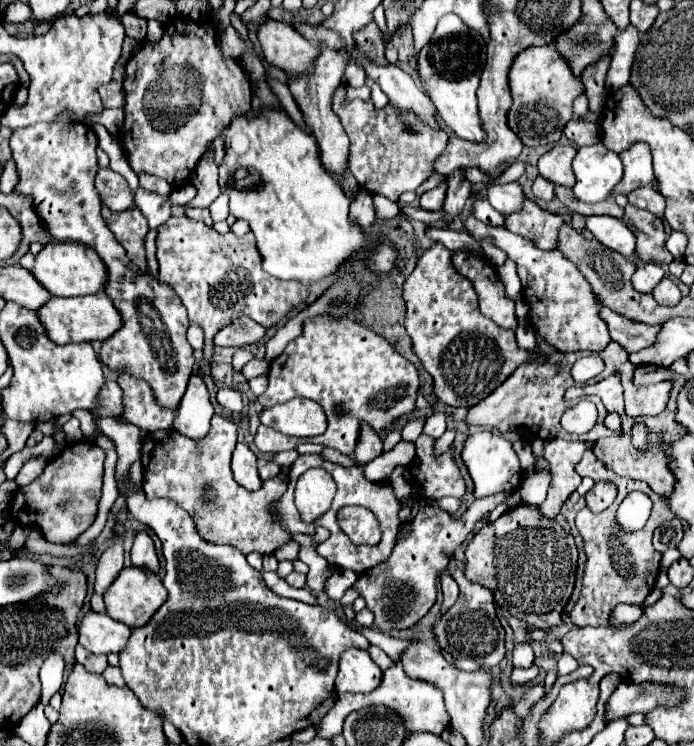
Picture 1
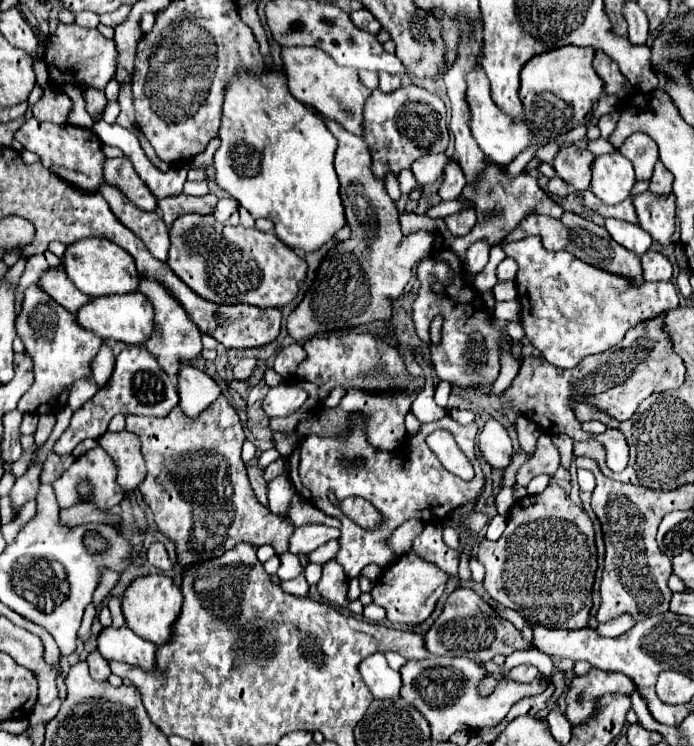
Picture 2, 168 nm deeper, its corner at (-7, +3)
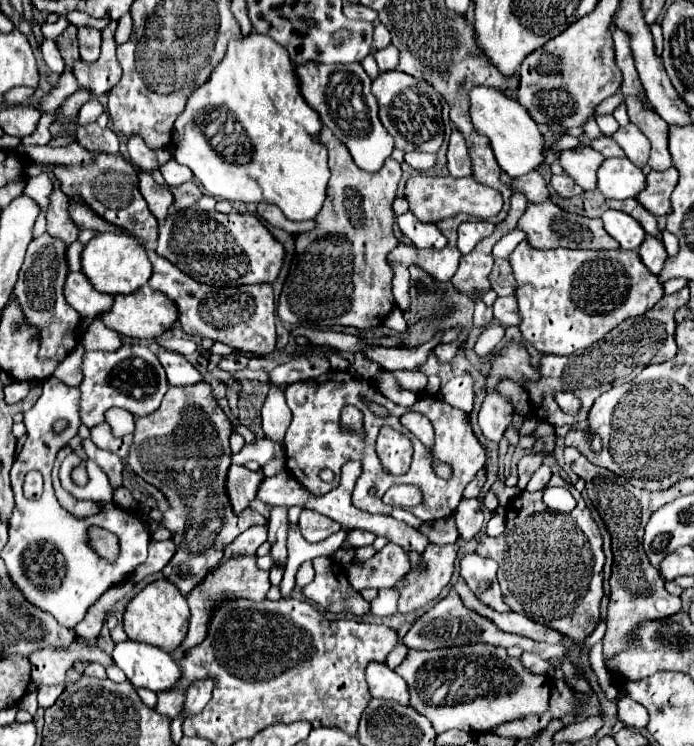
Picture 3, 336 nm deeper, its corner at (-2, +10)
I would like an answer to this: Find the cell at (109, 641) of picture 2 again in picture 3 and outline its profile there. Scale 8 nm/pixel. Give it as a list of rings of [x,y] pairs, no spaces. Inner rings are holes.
[[[129,638],[115,644],[111,658],[133,686],[145,686],[153,692],[173,688],[181,676],[171,654]]]

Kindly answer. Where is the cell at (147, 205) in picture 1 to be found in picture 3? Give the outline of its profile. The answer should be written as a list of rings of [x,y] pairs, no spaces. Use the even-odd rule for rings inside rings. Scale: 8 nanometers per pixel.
[[[129,136],[127,146],[129,146],[129,162],[135,168],[145,170],[145,172],[159,170],[163,164],[167,164],[169,160],[173,160],[167,148],[151,150],[151,148],[145,146],[145,142],[143,142],[141,136]]]

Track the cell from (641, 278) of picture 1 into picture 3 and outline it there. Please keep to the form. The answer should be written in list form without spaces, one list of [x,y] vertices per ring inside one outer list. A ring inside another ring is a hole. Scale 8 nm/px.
[[[647,236],[647,238],[643,240],[643,244],[639,246],[639,256],[641,256],[643,264],[645,264],[653,274],[659,274],[661,268],[663,268],[663,264],[665,264],[665,260],[667,260],[667,250],[665,250],[665,246],[663,246],[657,238]]]

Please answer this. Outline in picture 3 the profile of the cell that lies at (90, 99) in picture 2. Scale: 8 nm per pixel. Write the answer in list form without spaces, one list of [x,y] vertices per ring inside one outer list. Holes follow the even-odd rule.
[[[115,28],[103,30],[103,44],[101,44],[101,56],[95,62],[83,62],[77,60],[73,64],[73,74],[79,82],[79,86],[91,90],[97,96],[107,94],[111,88],[118,84],[122,76],[122,69],[115,56]]]

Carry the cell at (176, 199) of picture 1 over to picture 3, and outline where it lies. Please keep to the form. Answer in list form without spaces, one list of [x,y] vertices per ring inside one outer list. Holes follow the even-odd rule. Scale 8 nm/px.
[[[175,160],[167,162],[167,164],[161,168],[161,174],[163,174],[163,178],[165,178],[167,186],[181,186],[181,184],[185,184],[185,182],[193,180],[191,170],[187,170],[185,166],[177,164]]]

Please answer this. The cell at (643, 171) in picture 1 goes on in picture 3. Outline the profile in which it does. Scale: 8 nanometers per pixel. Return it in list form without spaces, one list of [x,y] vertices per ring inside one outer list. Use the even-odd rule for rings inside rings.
[[[627,124],[625,128],[619,128],[613,134],[613,140],[623,148],[625,156],[637,168],[643,168],[647,164],[647,160],[649,160],[649,142],[647,142],[647,136],[635,124]]]

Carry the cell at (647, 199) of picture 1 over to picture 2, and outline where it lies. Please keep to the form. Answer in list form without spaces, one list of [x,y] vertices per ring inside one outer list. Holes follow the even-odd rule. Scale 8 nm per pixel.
[[[658,161],[654,167],[654,175],[650,179],[650,191],[652,193],[670,193],[672,183],[674,183],[672,173],[662,165],[662,161]]]

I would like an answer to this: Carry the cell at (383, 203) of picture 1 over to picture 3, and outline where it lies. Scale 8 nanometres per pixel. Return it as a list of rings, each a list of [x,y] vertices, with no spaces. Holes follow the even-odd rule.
[[[307,62],[295,66],[301,96],[317,110],[321,122],[349,148],[355,164],[365,172],[379,172],[393,152],[393,138],[377,118],[377,102],[371,94],[371,78],[361,64],[317,64]]]

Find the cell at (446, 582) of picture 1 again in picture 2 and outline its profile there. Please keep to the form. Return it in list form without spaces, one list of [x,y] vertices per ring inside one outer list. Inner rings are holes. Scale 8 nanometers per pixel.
[[[426,523],[424,531],[412,541],[412,551],[424,561],[438,565],[444,573],[458,575],[460,551],[450,549],[442,541],[442,523]]]

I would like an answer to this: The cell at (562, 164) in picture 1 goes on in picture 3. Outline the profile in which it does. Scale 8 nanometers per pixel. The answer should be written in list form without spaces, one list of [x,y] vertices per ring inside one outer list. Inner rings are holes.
[[[577,146],[559,154],[559,164],[583,190],[595,190],[595,172],[603,160],[605,158],[589,146]]]

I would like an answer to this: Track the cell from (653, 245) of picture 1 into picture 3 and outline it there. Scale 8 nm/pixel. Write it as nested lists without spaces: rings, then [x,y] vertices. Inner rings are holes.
[[[669,168],[665,172],[655,172],[651,170],[651,174],[647,176],[647,190],[641,190],[637,196],[637,202],[641,202],[641,206],[645,210],[649,210],[655,218],[659,216],[667,216],[667,212],[671,210],[671,192],[677,186],[677,170]]]

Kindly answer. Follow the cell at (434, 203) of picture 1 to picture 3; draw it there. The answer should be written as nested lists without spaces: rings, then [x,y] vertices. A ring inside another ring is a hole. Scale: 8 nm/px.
[[[455,130],[449,138],[449,148],[447,148],[447,170],[449,176],[453,178],[463,178],[471,176],[471,162],[469,162],[469,152],[465,146],[463,136]]]

